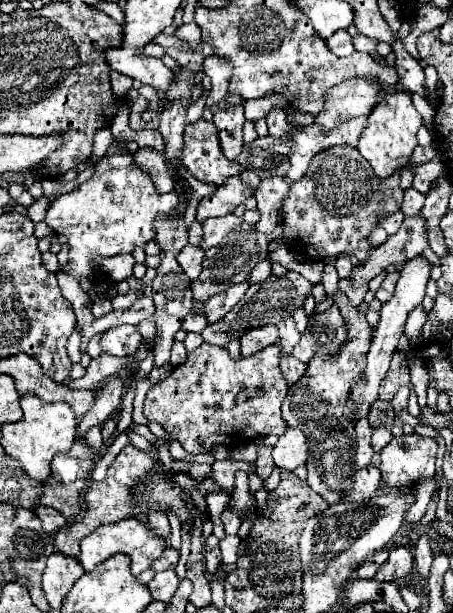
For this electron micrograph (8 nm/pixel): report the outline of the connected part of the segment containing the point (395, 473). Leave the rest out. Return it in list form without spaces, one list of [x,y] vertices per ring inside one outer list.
[[[418,433],[394,437],[380,453],[380,473],[388,487],[396,491],[412,489],[422,479],[436,475],[436,439]]]

